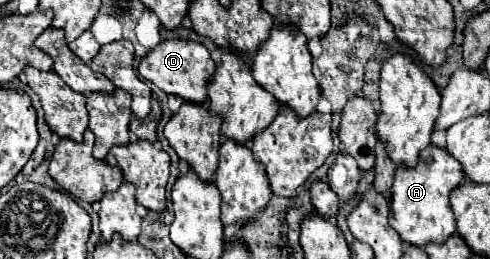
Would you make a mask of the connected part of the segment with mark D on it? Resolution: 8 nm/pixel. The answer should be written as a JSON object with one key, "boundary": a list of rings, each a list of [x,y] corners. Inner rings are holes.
{"boundary":[[[166,39],[160,41],[148,55],[144,55],[138,63],[138,73],[160,87],[164,93],[178,95],[184,101],[202,103],[206,101],[206,81],[214,73],[216,63],[212,61],[208,49],[202,43],[186,41],[186,39]]]}

